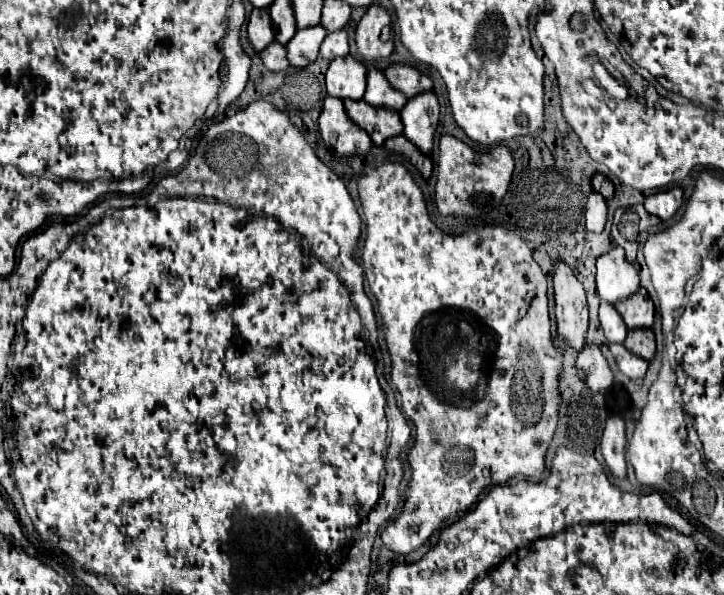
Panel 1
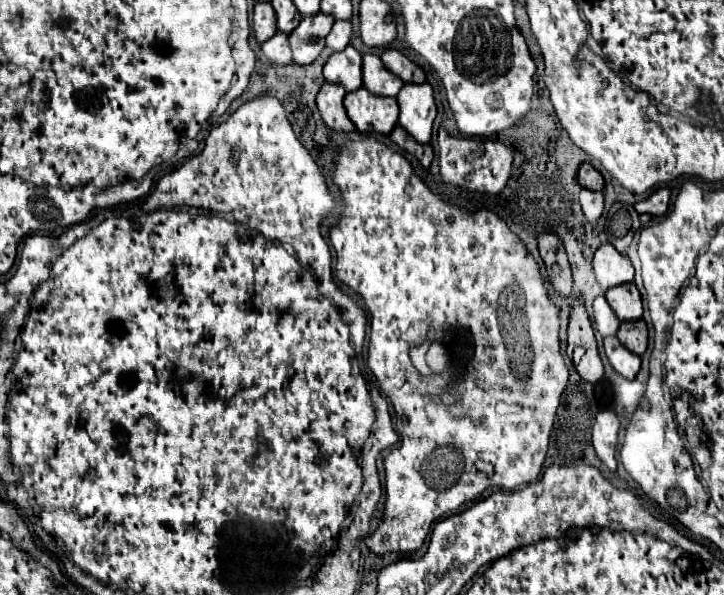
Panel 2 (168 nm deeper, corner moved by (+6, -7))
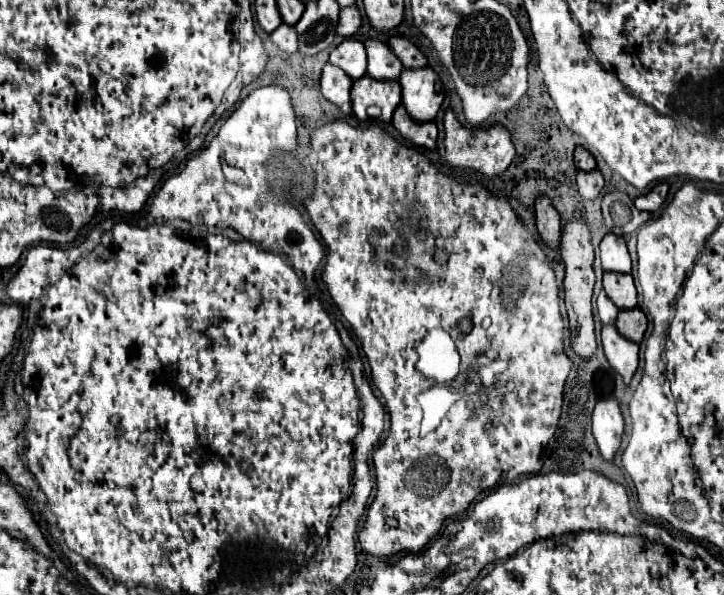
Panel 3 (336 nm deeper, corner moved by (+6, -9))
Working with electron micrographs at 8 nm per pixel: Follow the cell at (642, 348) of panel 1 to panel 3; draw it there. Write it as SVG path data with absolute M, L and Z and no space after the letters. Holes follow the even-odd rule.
M635 307L631 311L621 311L615 327L625 339L629 339L633 343L641 343L645 329L647 329L647 317L643 315L643 311L639 307Z

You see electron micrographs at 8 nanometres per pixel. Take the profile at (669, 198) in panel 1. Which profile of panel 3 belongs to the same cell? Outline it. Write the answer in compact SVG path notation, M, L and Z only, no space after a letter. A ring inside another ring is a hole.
M659 183L655 185L647 195L641 195L635 199L635 207L639 211L657 211L663 203L665 203L665 197L667 197L667 183Z

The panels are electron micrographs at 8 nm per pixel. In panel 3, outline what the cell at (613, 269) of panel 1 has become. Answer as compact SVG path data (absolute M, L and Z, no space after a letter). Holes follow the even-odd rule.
M607 233L599 245L601 267L607 273L631 273L631 257L623 237Z

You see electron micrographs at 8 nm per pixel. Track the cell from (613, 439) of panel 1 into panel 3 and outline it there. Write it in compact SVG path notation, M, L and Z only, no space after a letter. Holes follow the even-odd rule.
M601 399L593 411L593 437L605 461L613 461L621 437L623 437L623 417L617 399Z

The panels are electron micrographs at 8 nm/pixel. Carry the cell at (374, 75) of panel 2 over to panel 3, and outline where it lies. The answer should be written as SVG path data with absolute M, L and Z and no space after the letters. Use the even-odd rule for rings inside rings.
M367 39L365 41L365 49L367 49L367 75L377 79L377 81L397 81L403 65L399 65L397 57L391 53L391 49L387 49L387 43L377 41L377 39Z

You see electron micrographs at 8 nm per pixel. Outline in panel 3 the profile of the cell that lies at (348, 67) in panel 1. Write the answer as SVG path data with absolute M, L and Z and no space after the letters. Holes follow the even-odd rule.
M345 39L331 51L329 63L343 69L353 81L361 79L365 75L365 67L367 67L363 43L355 41L355 39Z

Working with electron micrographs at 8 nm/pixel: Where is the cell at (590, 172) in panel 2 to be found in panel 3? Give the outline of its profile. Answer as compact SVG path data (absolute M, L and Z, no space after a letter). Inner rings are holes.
M577 147L575 149L575 167L579 171L595 171L597 165L595 165L595 159L589 151L585 151L583 147Z

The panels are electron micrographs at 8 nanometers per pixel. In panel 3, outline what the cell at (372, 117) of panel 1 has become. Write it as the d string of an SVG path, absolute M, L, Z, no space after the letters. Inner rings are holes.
M361 77L353 81L351 105L359 121L369 121L369 107L379 109L379 121L389 123L393 111L401 103L399 85L387 85L387 81L371 81L371 77Z

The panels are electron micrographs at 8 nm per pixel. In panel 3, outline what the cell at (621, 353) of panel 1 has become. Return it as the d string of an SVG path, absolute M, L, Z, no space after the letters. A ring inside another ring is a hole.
M611 325L603 327L601 341L603 341L607 361L625 379L625 383L629 383L639 365L639 355L637 355L639 347L633 345L631 341L627 341L625 337L621 337L617 333L617 329Z

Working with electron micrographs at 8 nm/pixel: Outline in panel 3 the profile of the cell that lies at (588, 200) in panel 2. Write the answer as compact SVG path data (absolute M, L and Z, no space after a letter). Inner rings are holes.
M599 171L577 173L577 187L579 187L579 195L585 201L595 201L601 195L601 189L603 189L603 175Z

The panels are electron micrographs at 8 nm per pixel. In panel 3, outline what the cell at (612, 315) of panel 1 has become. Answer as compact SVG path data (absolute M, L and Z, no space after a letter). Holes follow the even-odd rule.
M601 291L597 297L597 311L599 311L599 319L603 325L615 325L619 309L615 307L615 303Z

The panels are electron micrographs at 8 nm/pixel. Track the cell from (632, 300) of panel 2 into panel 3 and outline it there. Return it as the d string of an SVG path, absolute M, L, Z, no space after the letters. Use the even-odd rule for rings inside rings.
M605 273L603 275L603 289L607 297L619 309L635 309L637 307L637 289L631 275L621 273Z

